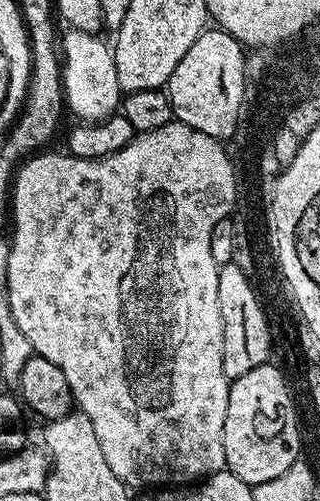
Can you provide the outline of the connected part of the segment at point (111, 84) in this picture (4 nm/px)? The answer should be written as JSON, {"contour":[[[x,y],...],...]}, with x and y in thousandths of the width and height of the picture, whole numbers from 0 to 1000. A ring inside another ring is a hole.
{"contour":[[[231,58],[206,64],[213,70],[191,78],[191,102],[203,116],[197,130],[197,186],[206,212],[247,242],[306,242],[338,238],[344,230],[363,228],[378,214],[378,184],[366,170],[366,130],[359,128],[359,106],[344,84],[334,86],[306,68],[281,62],[238,62]]]}

